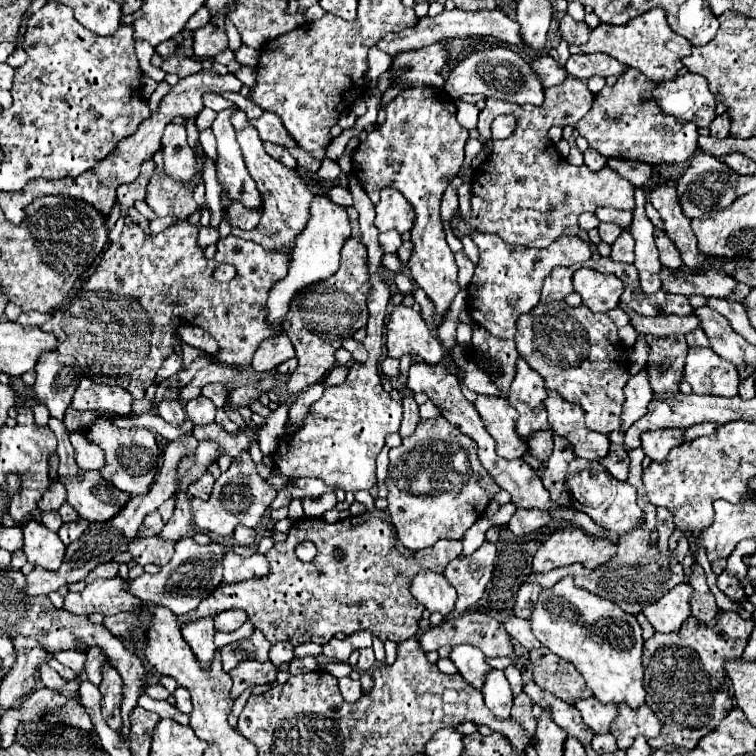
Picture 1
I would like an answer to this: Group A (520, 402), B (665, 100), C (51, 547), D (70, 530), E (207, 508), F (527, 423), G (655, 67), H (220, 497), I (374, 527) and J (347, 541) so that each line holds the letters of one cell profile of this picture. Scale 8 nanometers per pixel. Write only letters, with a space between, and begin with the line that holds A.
A F
B
C
D
E H
G
I J

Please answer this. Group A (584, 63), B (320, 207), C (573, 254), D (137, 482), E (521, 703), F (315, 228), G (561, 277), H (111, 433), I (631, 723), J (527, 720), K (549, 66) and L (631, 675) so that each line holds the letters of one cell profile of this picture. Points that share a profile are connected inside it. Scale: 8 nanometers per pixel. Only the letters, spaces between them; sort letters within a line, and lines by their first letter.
A
B F
C
D H
E J
G
I
K
L

